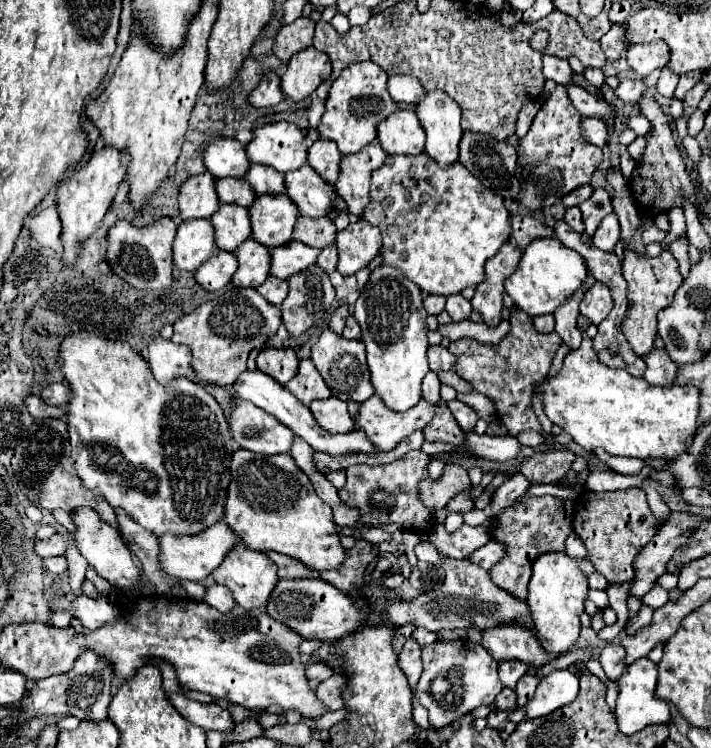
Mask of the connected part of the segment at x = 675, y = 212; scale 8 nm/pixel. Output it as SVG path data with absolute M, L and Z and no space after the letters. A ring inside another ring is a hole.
M673 208L668 213L670 223L670 230L668 235L660 242L664 249L668 249L670 244L686 235L686 223L683 210L680 208Z

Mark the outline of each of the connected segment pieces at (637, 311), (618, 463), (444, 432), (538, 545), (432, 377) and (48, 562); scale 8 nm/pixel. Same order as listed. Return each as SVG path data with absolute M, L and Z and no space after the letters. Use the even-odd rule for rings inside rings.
M630 250L624 252L622 260L622 276L628 282L628 312L622 320L622 334L628 340L630 348L634 350L636 356L646 356L654 348L654 338L656 338L656 314L670 306L674 292L682 284L682 276L678 272L678 262L674 256L664 250L656 258L646 258L642 254L634 254Z
M590 450L594 456L598 456L606 466L610 466L614 472L620 474L638 474L646 464L642 460L634 460L634 458L618 458L608 454L606 450Z
M434 406L434 418L432 422L428 422L428 426L424 426L424 438L430 442L442 440L442 442L450 442L454 446L464 444L464 432L460 430L460 426L456 424L456 420L452 418L450 410L446 406Z
M524 496L518 498L508 510L502 510L494 518L490 536L506 546L506 556L492 566L490 578L502 590L510 590L512 596L526 600L526 586L532 574L532 564L540 554L566 552L564 542L572 534L572 524L564 516L564 502L552 496Z
M428 372L424 376L424 382L422 382L422 398L436 404L440 400L438 392L440 392L440 380L438 380L438 376L434 372Z
M56 556L56 558L46 558L44 562L42 562L42 566L44 566L44 570L46 572L50 572L50 574L62 574L62 572L66 572L66 560L62 558L62 556Z

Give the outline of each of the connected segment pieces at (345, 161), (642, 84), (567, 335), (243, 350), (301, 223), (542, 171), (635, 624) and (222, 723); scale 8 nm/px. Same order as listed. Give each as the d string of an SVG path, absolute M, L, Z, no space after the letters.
M370 142L358 154L344 156L340 160L340 174L334 184L336 192L348 204L348 210L358 216L370 202L370 178L372 170L386 162L388 154L380 148L380 142Z
M661 69L655 70L645 80L622 78L620 84L614 88L616 98L620 98L622 102L636 102L636 98L641 98L647 89L656 86L660 72Z
M588 276L584 280L584 286L580 286L580 290L576 290L576 294L572 294L572 298L568 298L568 302L564 302L564 306L558 306L554 310L554 320L556 320L556 332L560 334L560 338L570 346L570 350L576 350L582 342L582 332L576 328L576 318L578 318L578 304L584 296L584 292L594 284L594 278Z
M236 288L236 290L226 290L222 296L204 302L200 308L194 312L182 316L180 320L174 322L174 336L172 342L176 344L186 344L192 352L192 370L196 370L196 378L200 378L200 384L208 386L232 386L240 372L246 368L246 358L250 350L254 348L264 348L268 336L276 334L278 326L282 324L280 308L264 300L254 288Z
M300 216L296 222L296 230L292 232L292 238L308 244L312 248L322 250L336 240L336 226L328 218L304 218L304 216Z
M556 86L556 90L552 90L544 100L528 134L518 140L516 154L522 170L530 166L526 176L520 174L520 198L514 198L526 212L548 210L574 188L588 184L594 170L598 170L602 164L602 150L582 140L580 112L572 106L564 86Z
M642 606L642 608L640 608L640 612L630 620L630 626L626 628L626 634L634 634L638 628L642 628L642 626L650 624L650 622L652 622L652 614L654 614L654 610L652 610L652 608Z
M180 692L168 694L168 700L172 700L172 706L192 724L204 728L204 730L220 730L228 732L234 726L234 720L228 710L220 708L218 704L200 704L196 700L186 698Z

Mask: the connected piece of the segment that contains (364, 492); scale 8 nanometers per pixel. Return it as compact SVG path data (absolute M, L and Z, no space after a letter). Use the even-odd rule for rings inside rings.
M412 450L404 458L394 460L392 464L384 466L368 466L368 464L356 464L346 468L346 486L338 492L340 500L358 510L370 510L368 520L378 522L392 522L400 528L412 528L412 530L428 530L432 528L432 514L424 508L424 504L418 498L418 482L428 478L428 466L430 456L422 450Z

